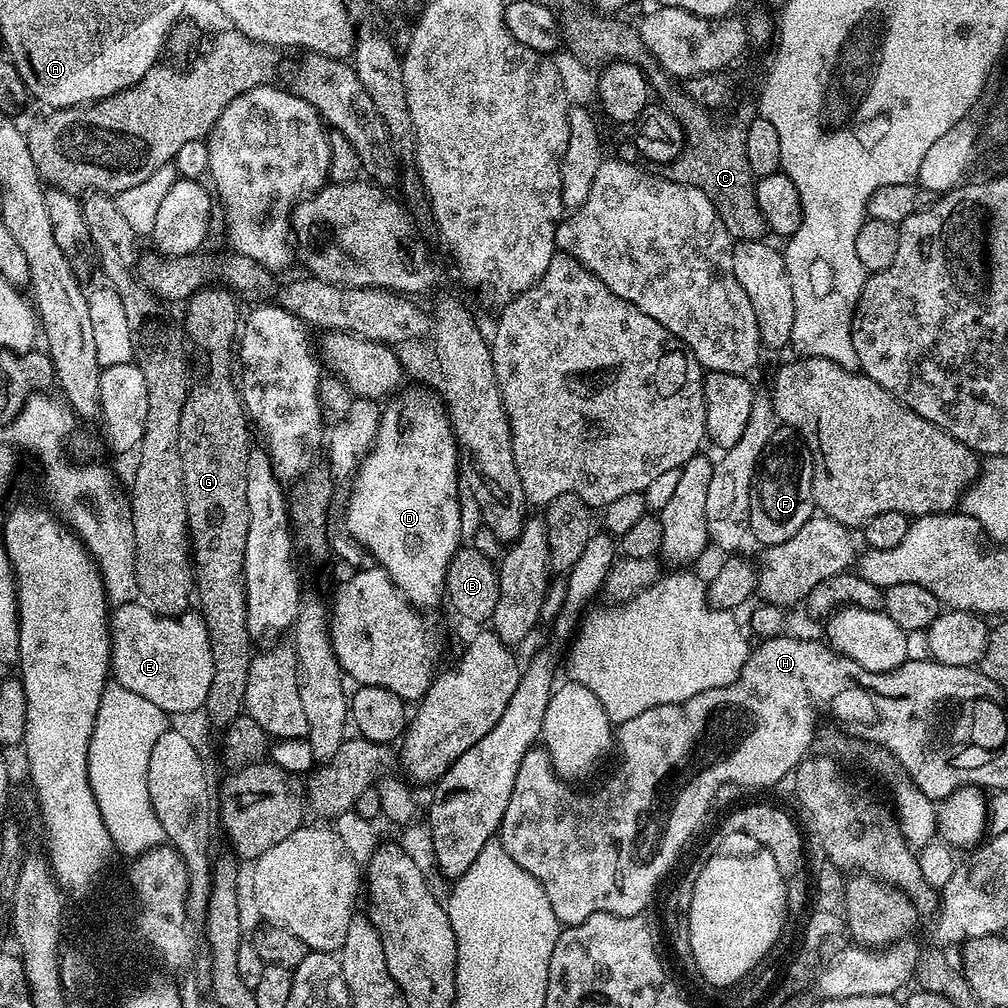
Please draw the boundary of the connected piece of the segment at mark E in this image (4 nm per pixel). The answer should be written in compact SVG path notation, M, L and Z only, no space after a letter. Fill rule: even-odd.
M135 600L115 607L110 635L113 647L110 672L115 683L149 699L169 715L205 707L214 676L214 660L208 623L199 611L189 610L177 617L163 617L149 605Z

